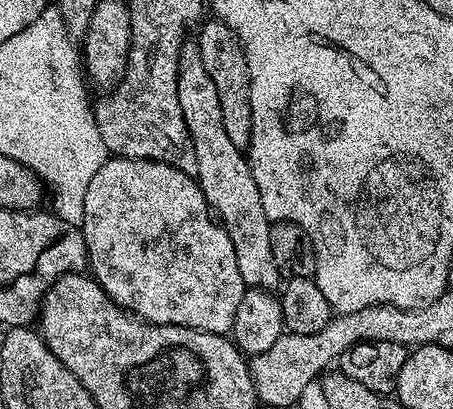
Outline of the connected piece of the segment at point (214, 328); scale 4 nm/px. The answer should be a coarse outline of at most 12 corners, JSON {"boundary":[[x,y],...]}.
{"boundary":[[108,158],[90,275],[149,324],[230,333],[245,285],[195,176]]}

